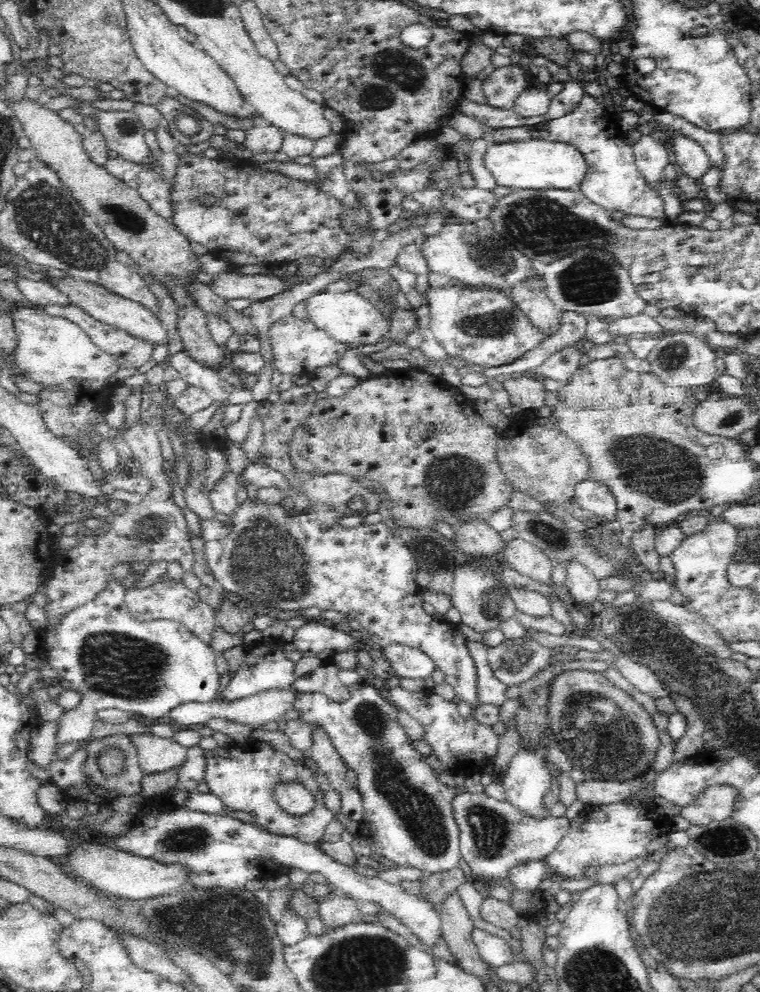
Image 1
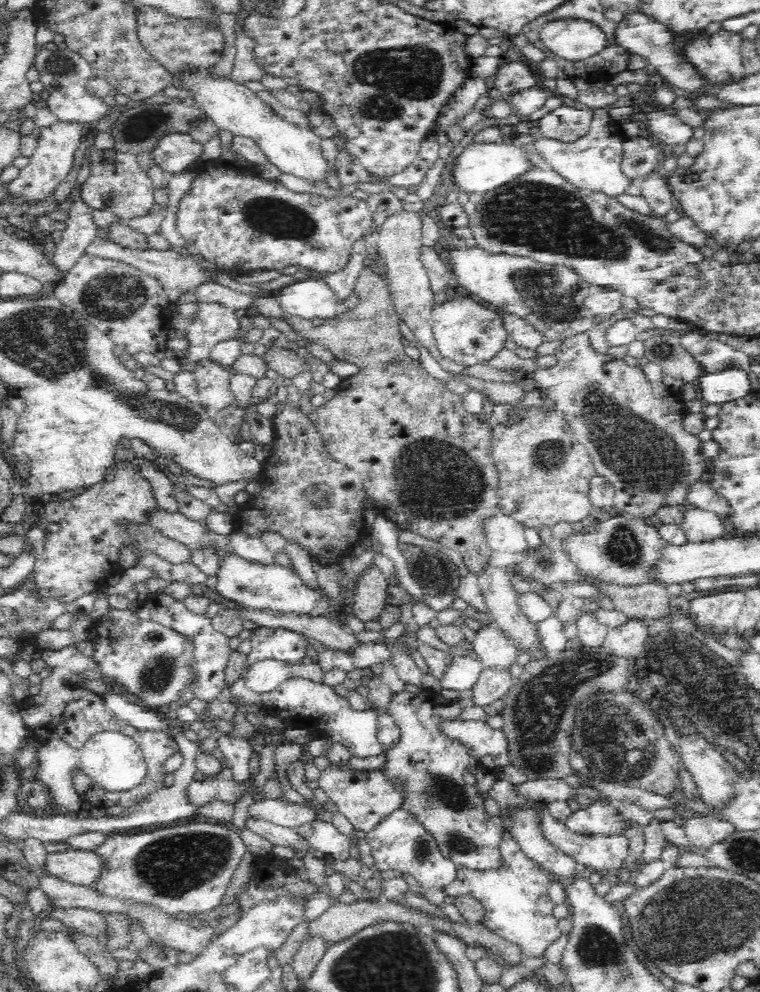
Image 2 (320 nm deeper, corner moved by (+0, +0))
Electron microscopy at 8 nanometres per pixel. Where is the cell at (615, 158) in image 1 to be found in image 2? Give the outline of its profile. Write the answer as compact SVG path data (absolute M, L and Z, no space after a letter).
M606 107L592 111L593 117L589 129L582 136L570 142L538 136L532 144L532 153L536 152L540 155L546 163L551 165L553 171L576 188L590 189L610 198L616 198L626 193L632 182L638 183L639 180L628 178L622 172L626 139L622 121L614 120Z

